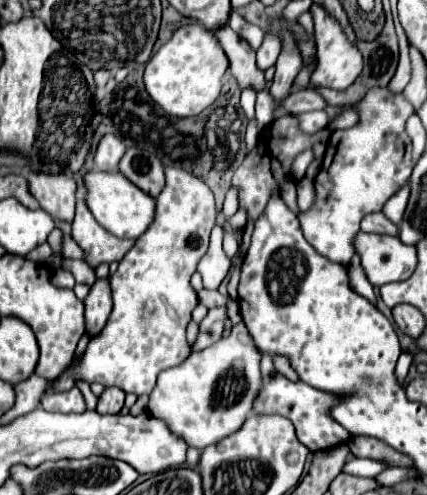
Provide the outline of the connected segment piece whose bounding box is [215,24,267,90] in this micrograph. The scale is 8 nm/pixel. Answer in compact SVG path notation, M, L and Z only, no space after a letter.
M219 26L215 30L219 44L223 46L225 54L229 56L231 62L231 74L237 78L239 86L255 86L257 90L263 90L267 86L263 70L257 66L255 62L255 50L243 40L239 38L229 26Z

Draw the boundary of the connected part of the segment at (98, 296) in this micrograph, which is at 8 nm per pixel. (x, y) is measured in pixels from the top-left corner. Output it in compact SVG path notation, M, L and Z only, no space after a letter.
M97 278L93 288L89 290L89 296L85 298L85 322L87 322L87 332L91 336L101 332L105 320L109 318L111 306L113 298L109 288L109 278Z

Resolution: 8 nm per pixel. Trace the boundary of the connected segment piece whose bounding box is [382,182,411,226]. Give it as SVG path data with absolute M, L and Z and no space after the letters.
M409 182L391 198L388 200L382 212L393 224L399 226L399 222L403 220L403 214L405 214L405 208L407 208L407 202L409 202Z

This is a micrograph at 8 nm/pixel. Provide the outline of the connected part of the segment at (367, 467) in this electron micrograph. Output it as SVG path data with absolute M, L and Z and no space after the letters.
M349 458L347 464L343 466L343 472L353 474L353 476L377 476L379 472L387 470L389 466L385 464L385 460L369 460L369 458Z

